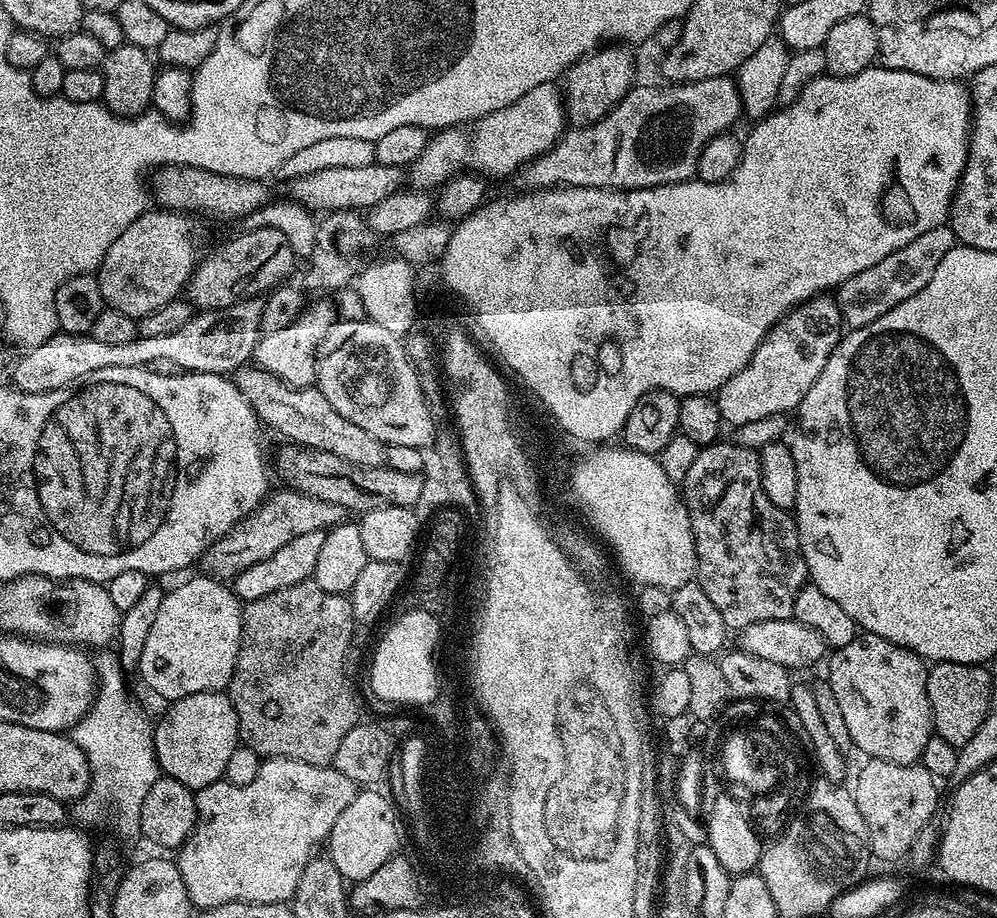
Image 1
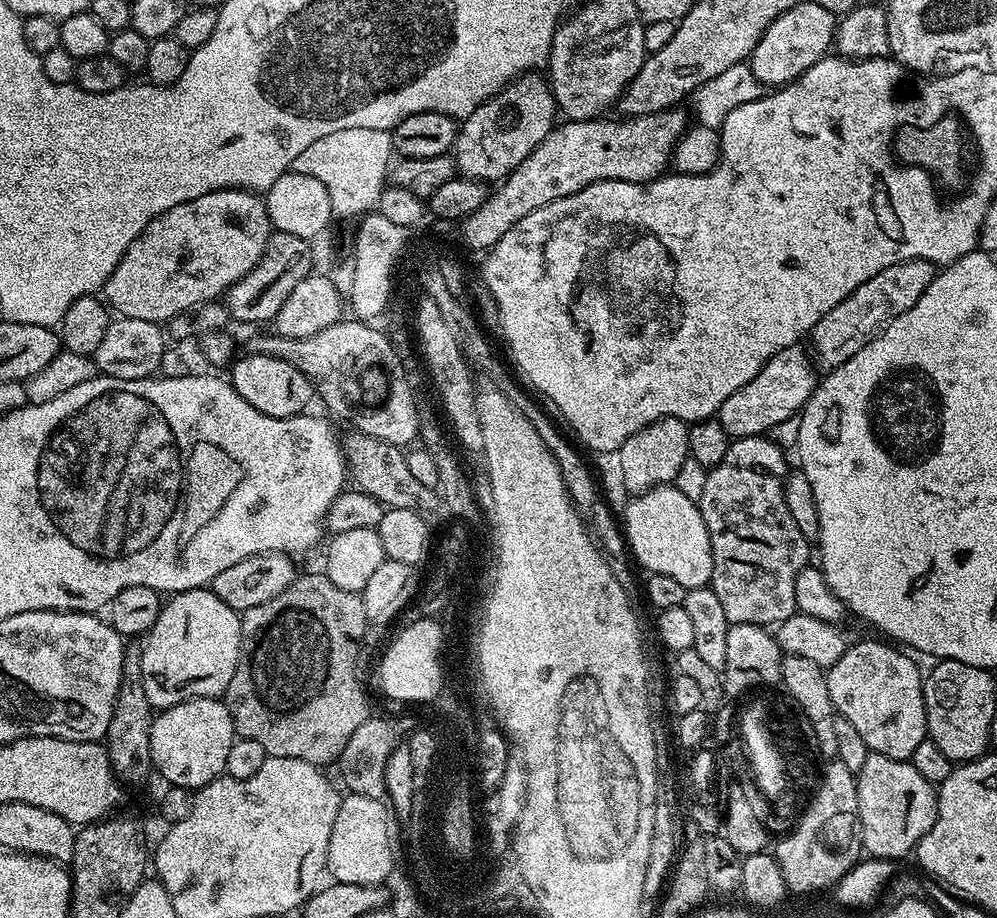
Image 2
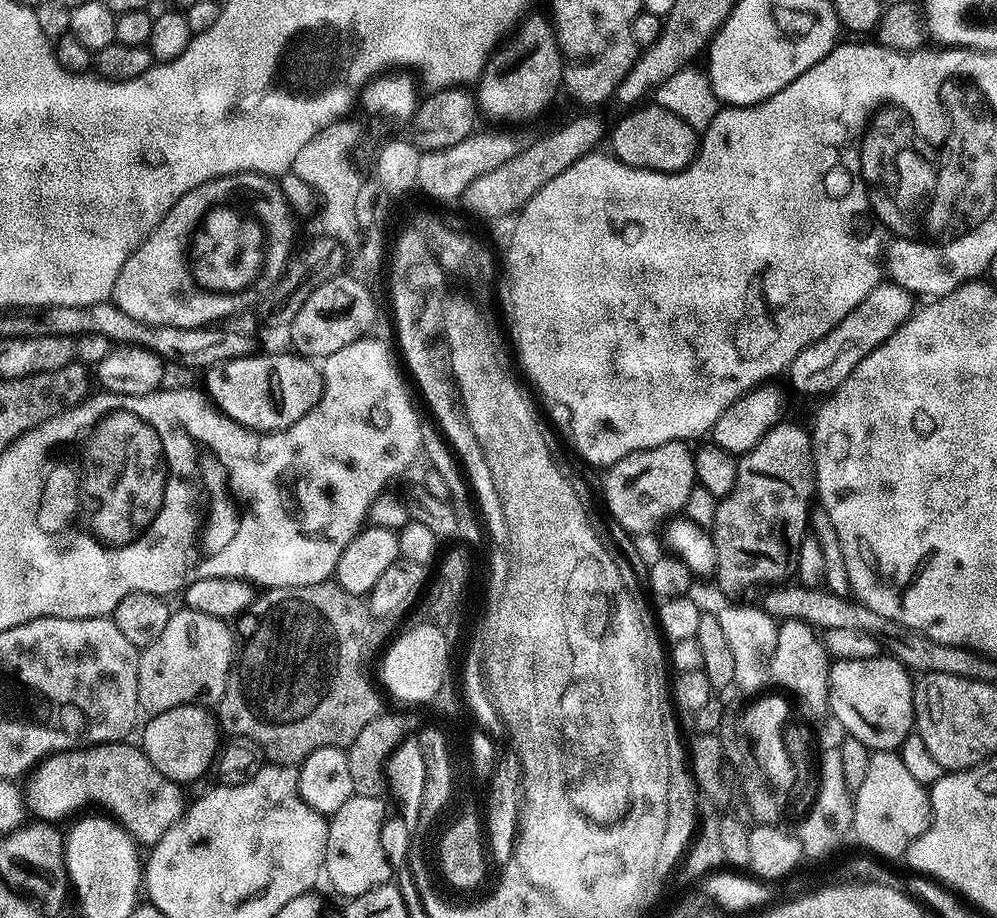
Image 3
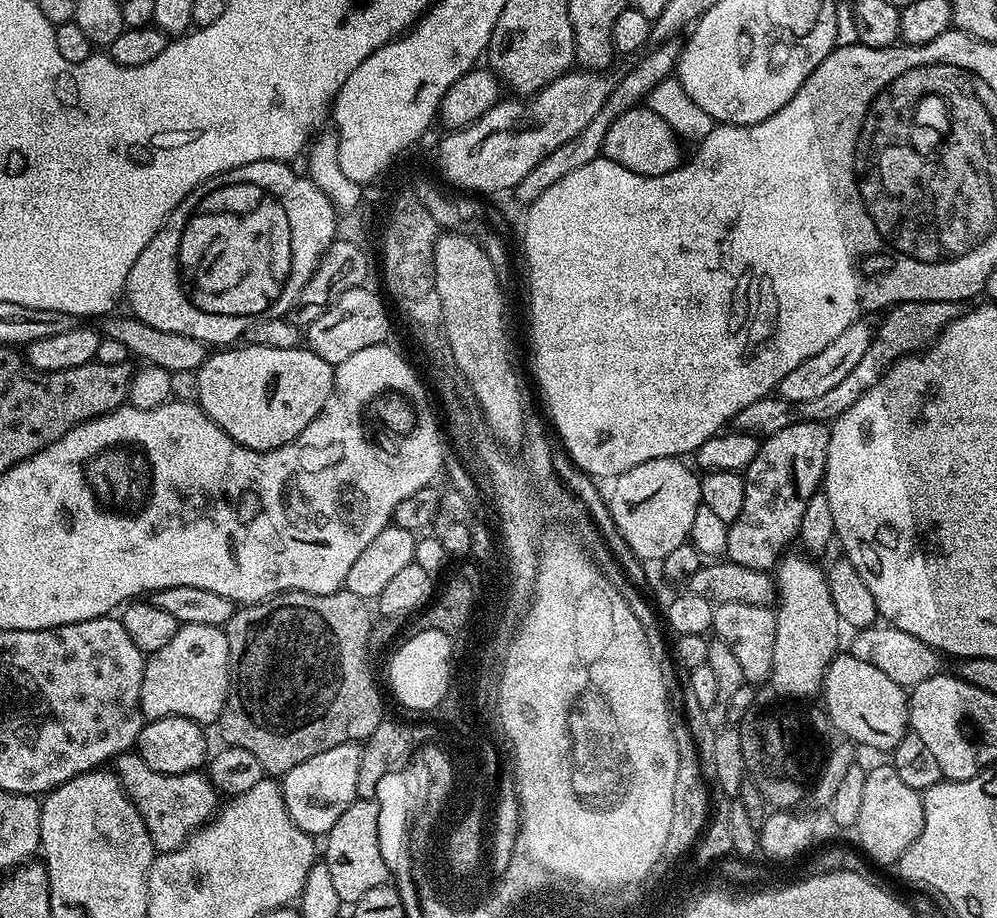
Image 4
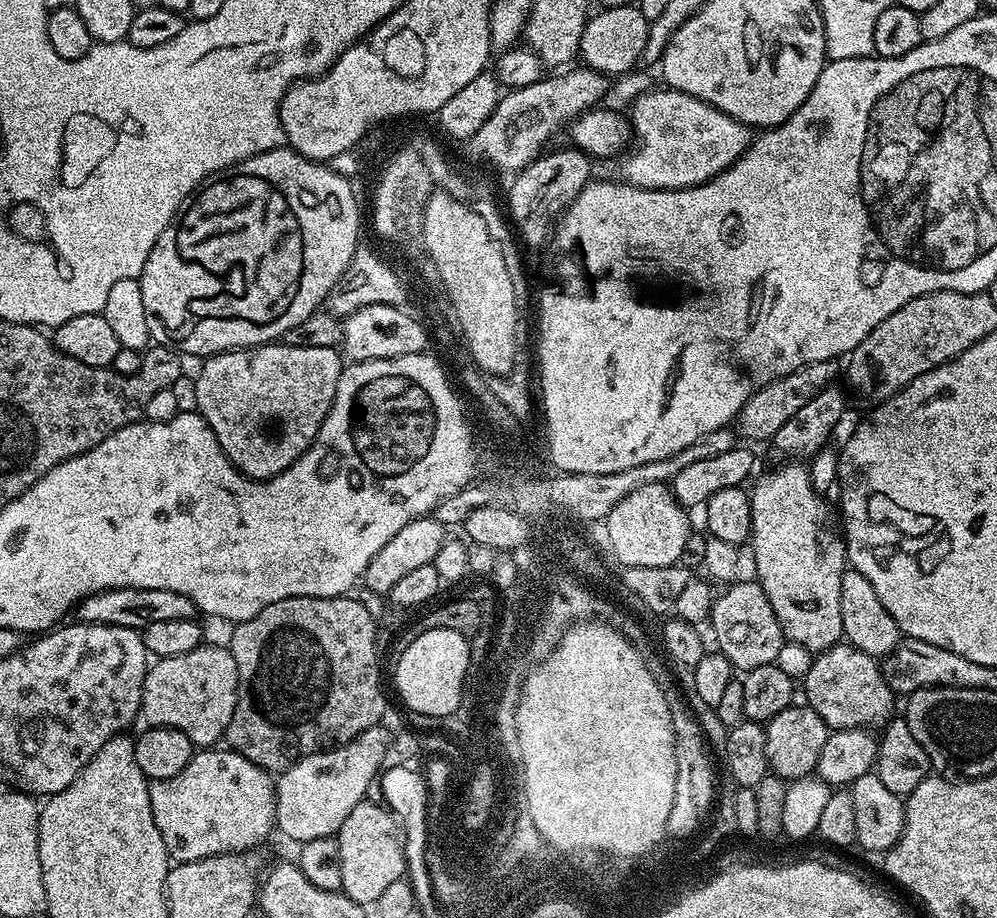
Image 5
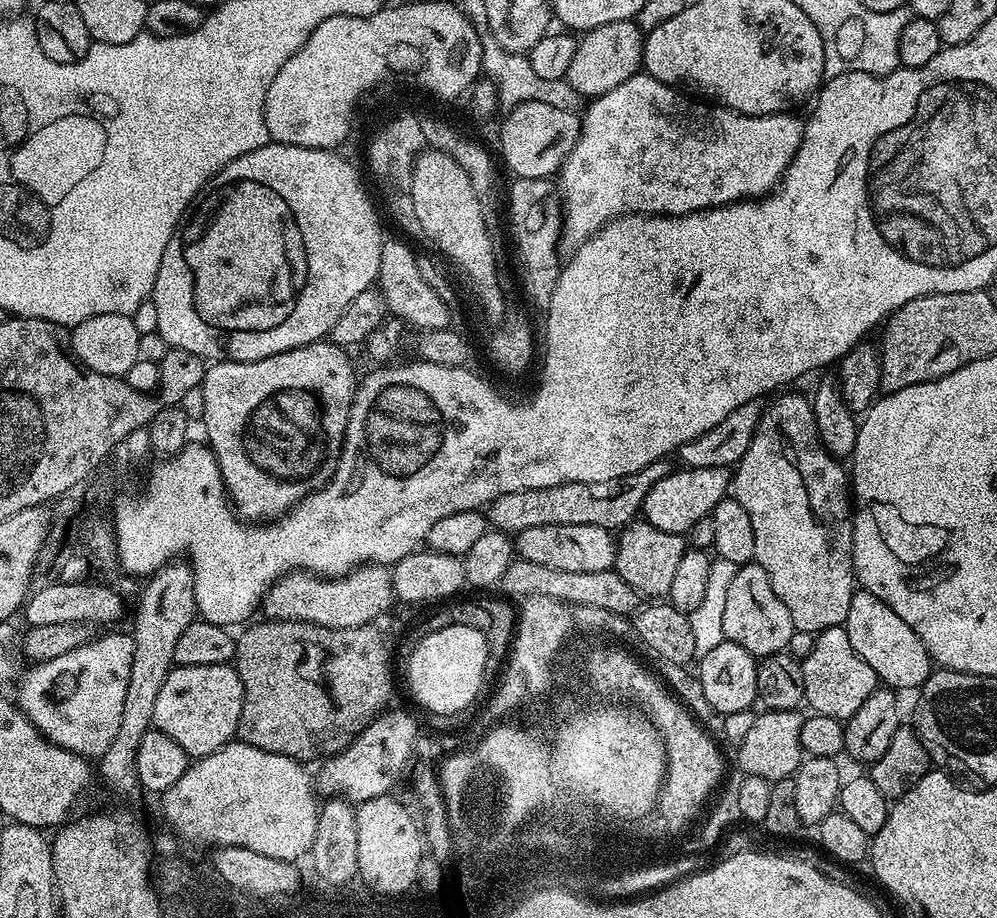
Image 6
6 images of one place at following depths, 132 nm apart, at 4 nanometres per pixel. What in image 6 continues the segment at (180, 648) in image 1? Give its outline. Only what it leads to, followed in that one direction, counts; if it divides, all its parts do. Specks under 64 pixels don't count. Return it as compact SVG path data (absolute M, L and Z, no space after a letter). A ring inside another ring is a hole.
M232 664L218 666L176 666L168 673L166 682L162 682L162 690L158 690L158 702L154 702L155 731L166 734L186 750L189 757L199 758L214 754L222 746L231 744L236 736L238 718L244 705L244 687L242 678L236 673Z

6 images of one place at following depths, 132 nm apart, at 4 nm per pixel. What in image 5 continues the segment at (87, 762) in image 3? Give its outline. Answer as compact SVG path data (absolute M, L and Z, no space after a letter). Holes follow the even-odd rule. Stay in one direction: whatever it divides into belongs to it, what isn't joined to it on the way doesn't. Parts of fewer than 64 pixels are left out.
M200 750L174 778L154 780L148 785L150 806L154 810L154 826L166 842L166 850L173 861L185 864L211 856L226 856L230 852L255 849L271 832L276 823L276 785L264 768L250 762L242 754L231 750Z

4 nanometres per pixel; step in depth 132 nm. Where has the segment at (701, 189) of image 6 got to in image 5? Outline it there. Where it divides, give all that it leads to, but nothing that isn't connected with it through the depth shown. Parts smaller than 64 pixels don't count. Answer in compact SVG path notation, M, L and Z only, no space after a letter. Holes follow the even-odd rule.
M649 90L643 96L637 97L630 107L630 132L634 143L627 155L619 161L621 164L618 176L623 183L639 188L693 188L726 171L752 143L753 129L730 118L725 112L718 111L685 92L656 91Z

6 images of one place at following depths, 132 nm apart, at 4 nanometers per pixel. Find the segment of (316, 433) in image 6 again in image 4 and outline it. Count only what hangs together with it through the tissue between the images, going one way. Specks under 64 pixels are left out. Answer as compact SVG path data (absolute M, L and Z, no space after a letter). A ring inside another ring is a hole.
M232 346L227 350L216 350L209 355L196 372L198 403L204 413L221 428L234 442L255 452L269 452L286 446L326 406L332 393L333 365L328 364L318 354L309 352L307 347L263 348L251 346Z

